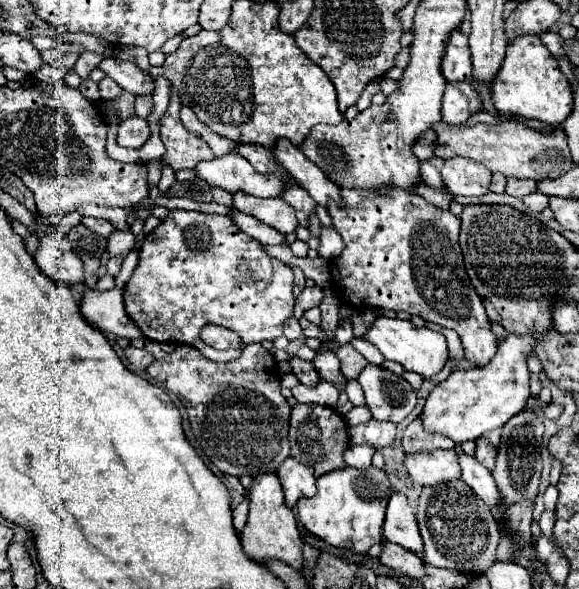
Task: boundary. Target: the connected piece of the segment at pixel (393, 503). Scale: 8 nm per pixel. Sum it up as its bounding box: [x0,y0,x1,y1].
[383,492,423,558]

